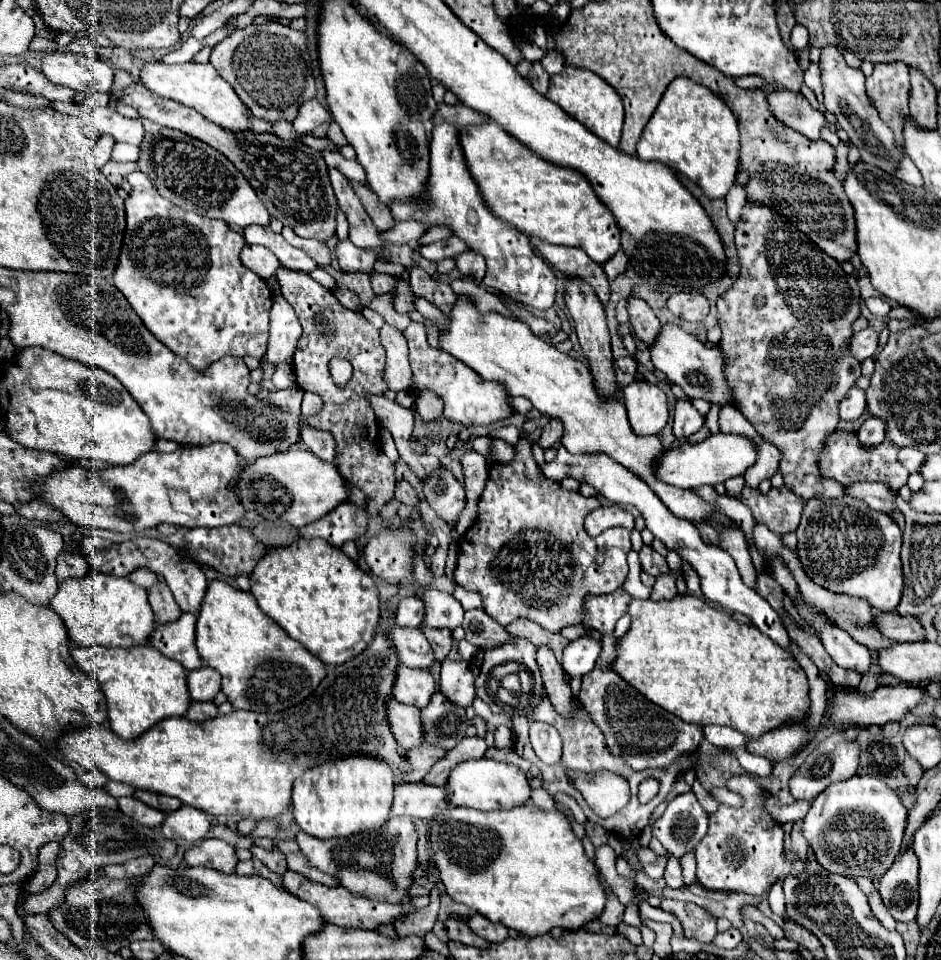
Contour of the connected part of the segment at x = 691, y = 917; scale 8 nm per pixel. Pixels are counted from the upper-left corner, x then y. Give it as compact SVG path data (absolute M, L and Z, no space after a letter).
M669 898L661 902L661 908L665 912L675 914L681 920L687 938L693 938L701 944L713 944L713 938L717 936L717 918L711 912L699 908L697 904Z

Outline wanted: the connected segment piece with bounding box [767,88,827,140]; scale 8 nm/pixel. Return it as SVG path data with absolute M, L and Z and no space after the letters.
M785 88L767 94L771 114L785 126L797 130L809 140L819 140L819 132L827 122L821 110L815 110L801 92L791 92Z

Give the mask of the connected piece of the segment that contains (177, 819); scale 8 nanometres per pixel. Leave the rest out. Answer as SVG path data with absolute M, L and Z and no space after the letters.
M181 806L177 812L173 812L165 818L161 832L167 838L173 838L177 844L189 846L189 844L205 838L209 828L211 828L211 822L201 810Z

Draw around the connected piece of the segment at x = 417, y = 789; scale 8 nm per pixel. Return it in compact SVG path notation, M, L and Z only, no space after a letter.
M409 782L395 786L395 800L391 814L393 816L411 816L433 820L449 804L445 804L445 788L429 786L425 782Z

